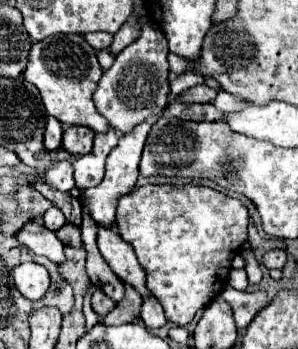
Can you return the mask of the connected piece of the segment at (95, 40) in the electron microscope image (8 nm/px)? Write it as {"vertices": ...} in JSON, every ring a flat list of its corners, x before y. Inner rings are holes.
{"vertices":[[90,32,90,34,86,34,86,40,88,40,88,44,90,44,94,50,110,48,112,38,114,38,114,36,108,34,108,32]]}

